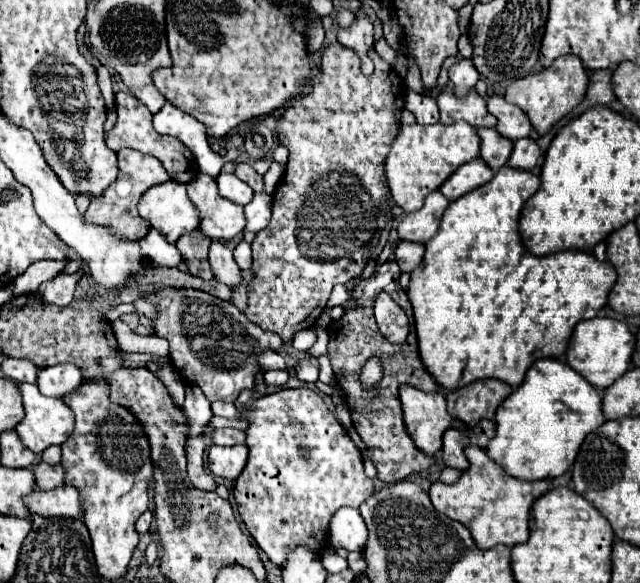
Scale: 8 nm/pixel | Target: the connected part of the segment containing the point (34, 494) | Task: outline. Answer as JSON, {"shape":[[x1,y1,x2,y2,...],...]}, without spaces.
{"shape":[[61,485,51,491,31,491,23,497,25,507,29,513,41,515,41,517,71,517,81,519,83,509,79,503,79,491,75,491,71,485]]}

